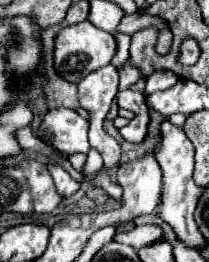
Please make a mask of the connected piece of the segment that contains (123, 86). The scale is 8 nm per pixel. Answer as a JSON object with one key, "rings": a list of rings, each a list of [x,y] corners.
{"rings":[[[128,62],[124,64],[124,68],[120,70],[120,86],[118,86],[118,90],[128,90],[132,84],[136,84],[138,80],[142,78],[142,74],[134,68],[134,66],[130,66]]]}

